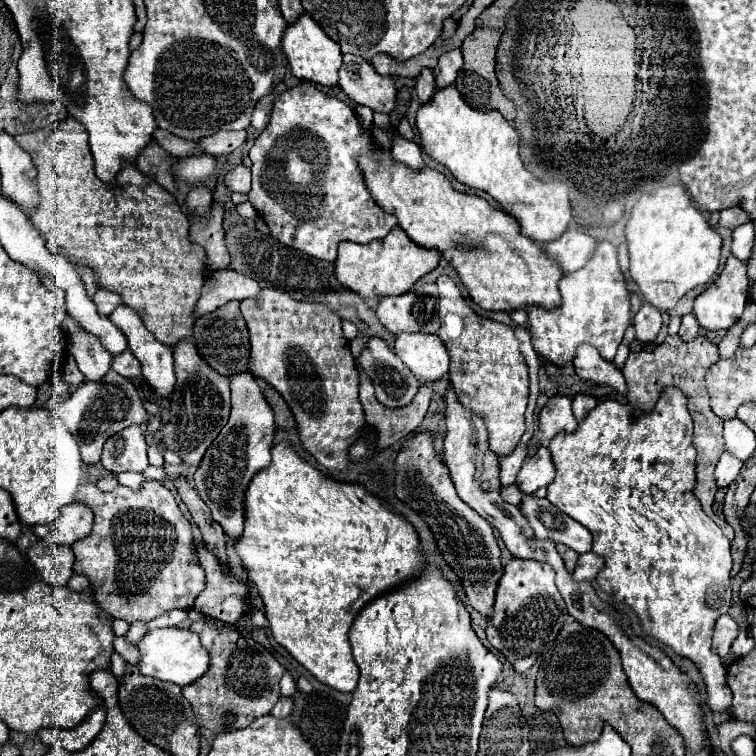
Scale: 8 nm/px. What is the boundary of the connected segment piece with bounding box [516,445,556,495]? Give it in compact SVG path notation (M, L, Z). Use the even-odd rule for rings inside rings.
M538 447L538 451L528 459L524 461L522 469L518 471L518 481L516 485L526 493L534 493L538 487L544 487L544 485L550 485L556 477L556 469L552 465L552 457L550 457L550 451L546 447Z

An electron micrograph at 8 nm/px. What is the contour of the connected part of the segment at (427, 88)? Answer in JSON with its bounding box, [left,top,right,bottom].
[416,69,436,103]

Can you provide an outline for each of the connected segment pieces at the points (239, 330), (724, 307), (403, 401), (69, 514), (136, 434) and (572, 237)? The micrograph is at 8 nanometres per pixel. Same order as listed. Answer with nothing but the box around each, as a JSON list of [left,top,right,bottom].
[[194,301,250,377],[694,257,750,331],[358,339,418,407],[43,503,94,545],[100,425,148,475],[542,227,598,271]]

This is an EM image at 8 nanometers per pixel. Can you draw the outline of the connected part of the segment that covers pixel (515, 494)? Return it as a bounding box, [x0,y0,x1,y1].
[502,485,524,507]

